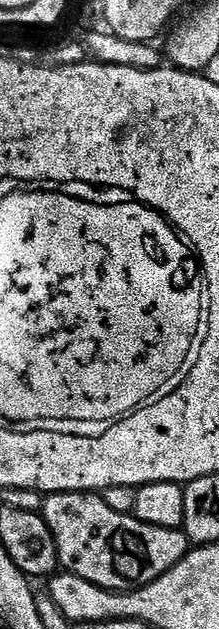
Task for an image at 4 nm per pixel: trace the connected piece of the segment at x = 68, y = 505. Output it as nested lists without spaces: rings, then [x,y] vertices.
[[[61,492],[43,500],[43,519],[53,532],[60,567],[68,574],[81,576],[97,588],[126,592],[140,590],[176,566],[189,552],[182,529],[157,528],[130,514],[118,514],[101,496]]]

